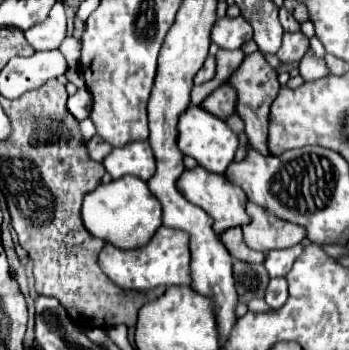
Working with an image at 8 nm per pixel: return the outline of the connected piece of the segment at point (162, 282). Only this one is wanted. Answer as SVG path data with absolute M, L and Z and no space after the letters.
M160 226L152 240L136 250L120 250L112 244L100 252L98 264L114 284L126 290L152 290L156 286L190 286L190 236L184 230Z

